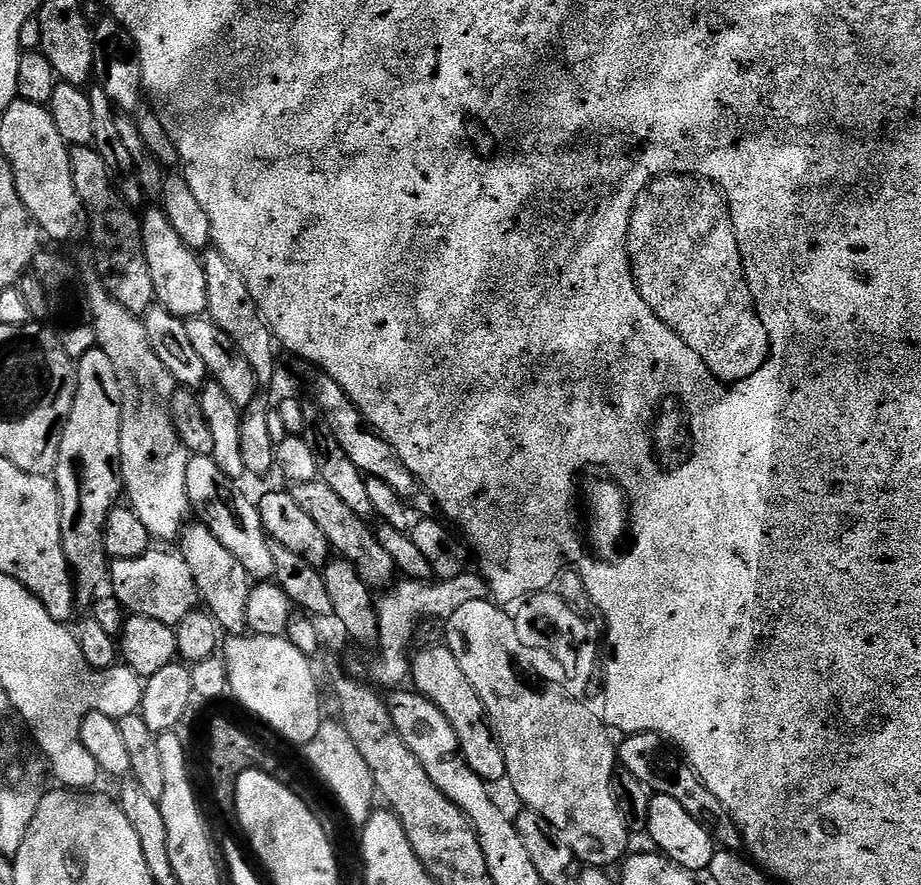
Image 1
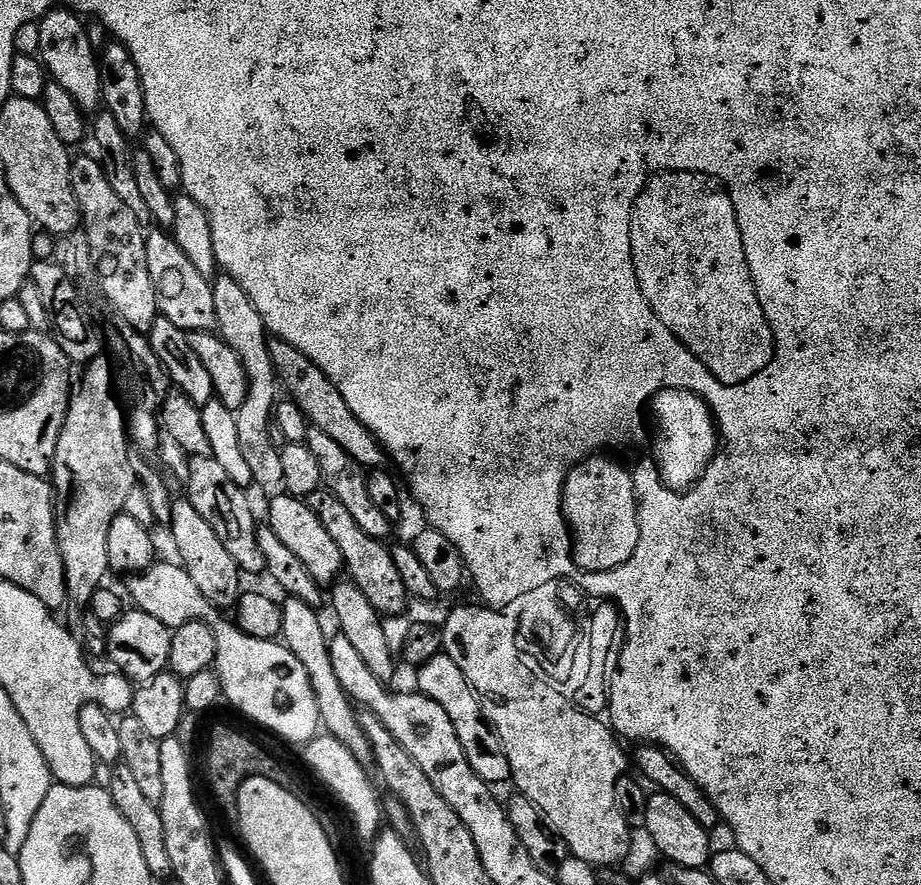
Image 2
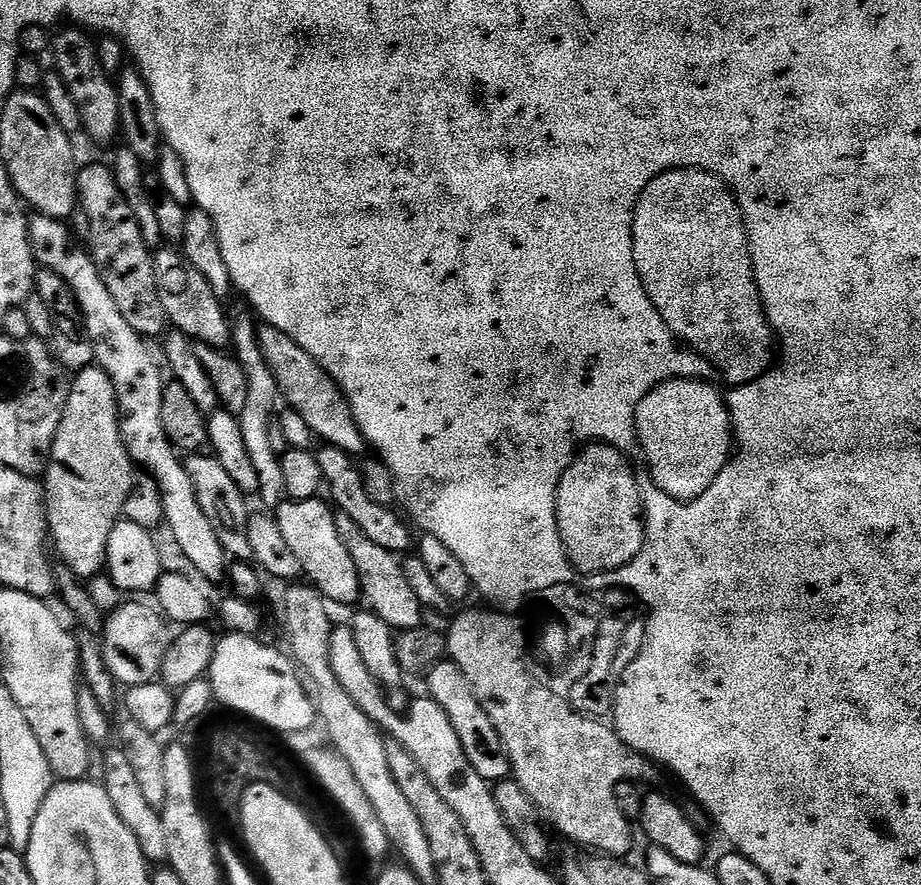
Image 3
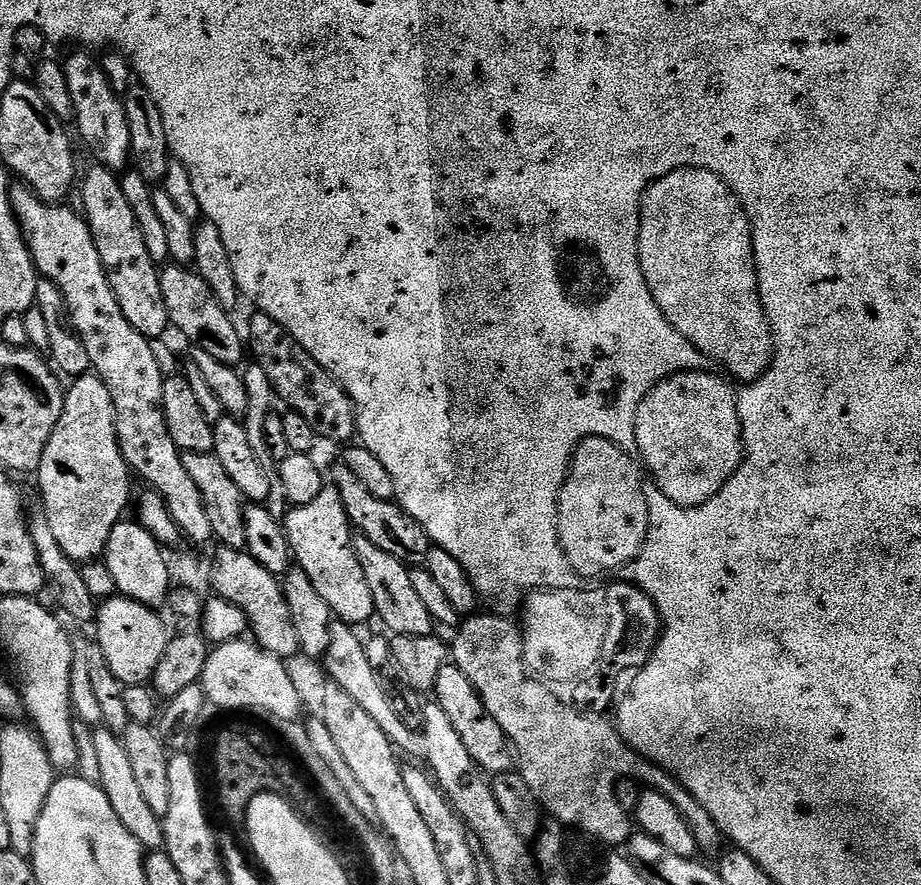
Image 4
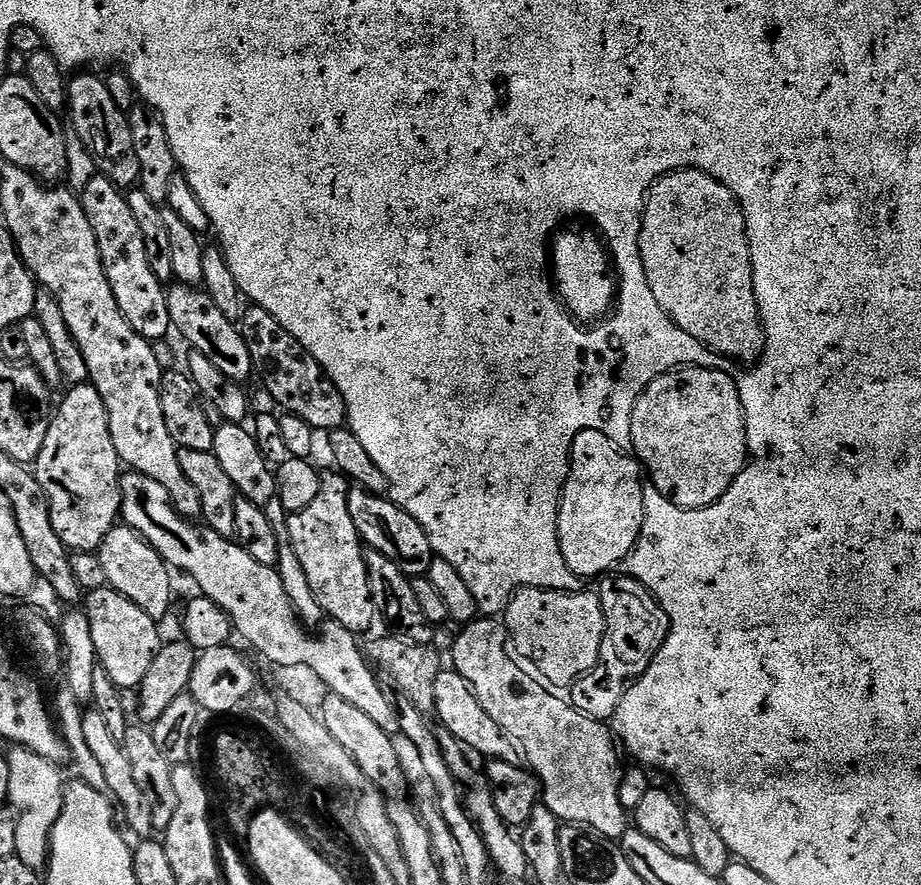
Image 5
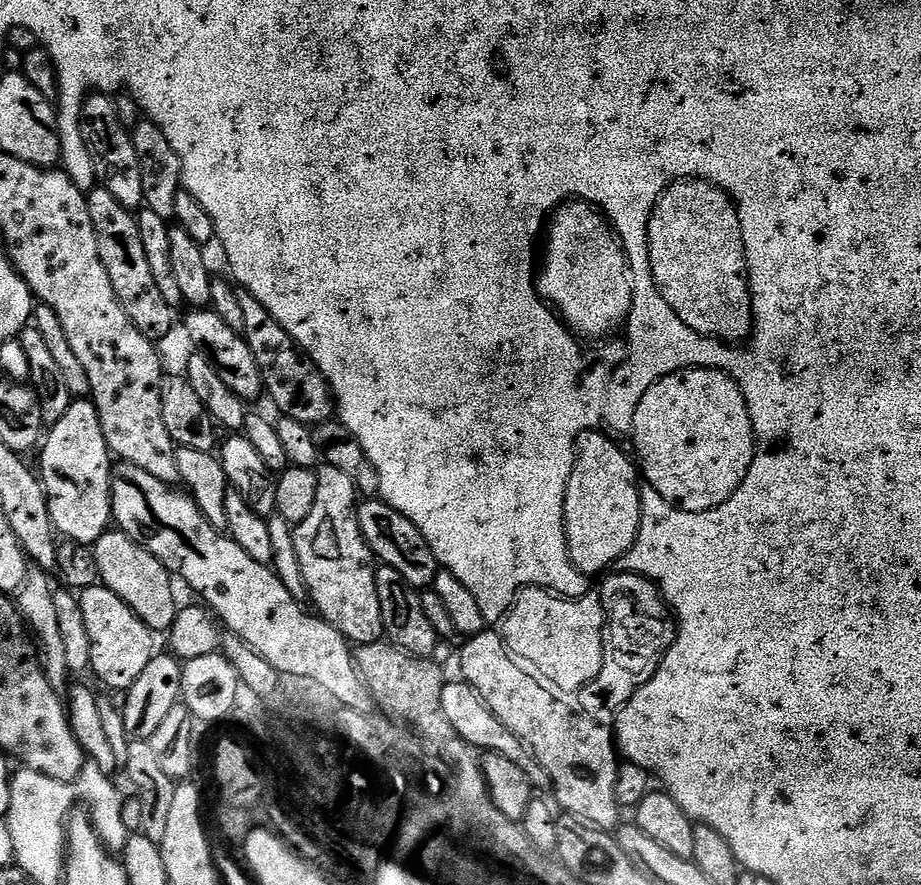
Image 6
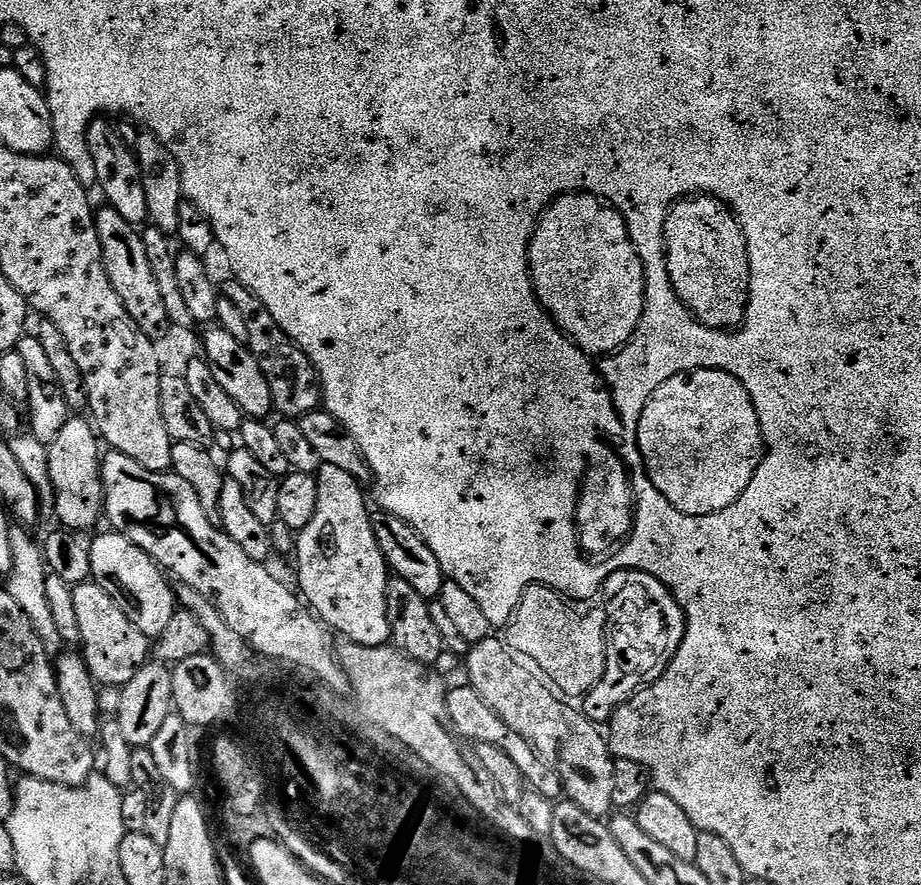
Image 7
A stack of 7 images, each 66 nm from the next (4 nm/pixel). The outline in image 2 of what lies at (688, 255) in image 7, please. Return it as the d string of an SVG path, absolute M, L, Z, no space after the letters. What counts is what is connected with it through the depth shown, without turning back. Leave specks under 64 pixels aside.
M661 172L649 179L632 207L632 222L628 226L628 243L630 245L630 267L636 273L640 283L640 293L646 298L648 305L658 314L662 326L670 330L681 340L694 355L708 367L708 371L723 384L745 384L762 370L772 365L776 356L776 339L770 330L770 322L762 310L762 302L758 302L758 290L754 286L754 278L750 274L750 266L746 258L746 250L742 246L742 230L738 230L738 214L734 210L734 202L727 188L707 172Z

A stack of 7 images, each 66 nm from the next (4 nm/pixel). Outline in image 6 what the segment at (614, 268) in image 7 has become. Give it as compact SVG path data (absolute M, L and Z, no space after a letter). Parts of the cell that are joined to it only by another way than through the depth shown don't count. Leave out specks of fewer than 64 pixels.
M565 202L552 213L550 223L546 228L546 240L548 236L548 245L542 248L542 263L538 268L538 287L541 296L545 301L558 313L561 320L577 337L584 336L608 336L611 332L616 332L625 327L628 323L628 315L632 313L632 271L628 265L628 257L624 254L624 249L620 247L619 239L615 232L612 231L611 224L593 205L583 202Z

